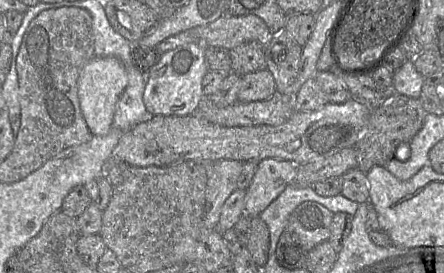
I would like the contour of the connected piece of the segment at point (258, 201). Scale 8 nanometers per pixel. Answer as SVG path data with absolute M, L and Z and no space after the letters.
M267 158L258 162L256 173L246 189L244 214L259 216L293 183L297 165L283 159Z

